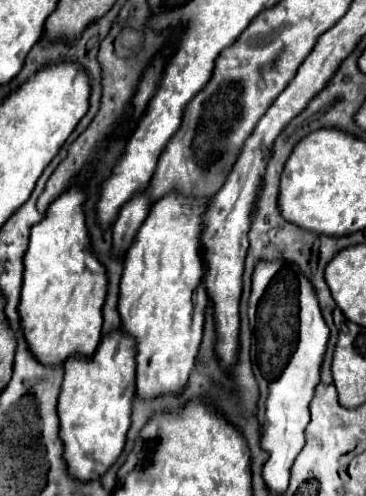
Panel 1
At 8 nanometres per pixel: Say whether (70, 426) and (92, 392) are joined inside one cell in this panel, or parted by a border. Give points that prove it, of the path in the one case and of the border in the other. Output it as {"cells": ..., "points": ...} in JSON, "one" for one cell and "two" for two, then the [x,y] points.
{"cells":"one","points":[[78,408]]}

